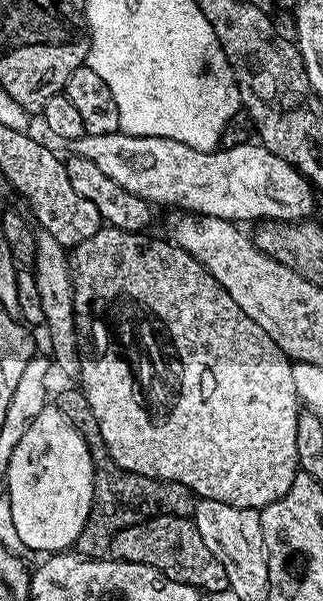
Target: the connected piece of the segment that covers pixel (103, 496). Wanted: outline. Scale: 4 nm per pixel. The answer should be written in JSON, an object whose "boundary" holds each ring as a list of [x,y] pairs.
{"boundary":[[[81,389],[60,391],[56,405],[60,412],[64,412],[68,424],[78,429],[80,436],[88,444],[90,459],[94,461],[94,499],[90,505],[88,520],[76,543],[77,553],[83,558],[106,558],[110,554],[114,537],[130,525],[140,524],[162,514],[175,514],[181,518],[190,518],[193,515],[196,501],[193,490],[179,482],[160,482],[156,478],[121,470],[110,459],[100,436],[100,428],[96,424],[96,416],[92,416],[92,408],[88,408],[88,400],[82,395]]]}

